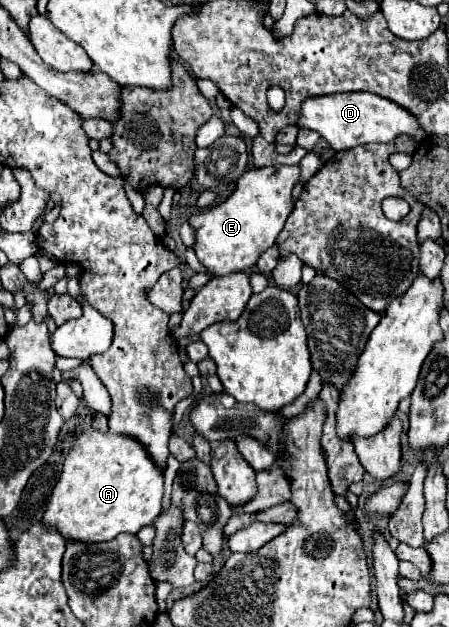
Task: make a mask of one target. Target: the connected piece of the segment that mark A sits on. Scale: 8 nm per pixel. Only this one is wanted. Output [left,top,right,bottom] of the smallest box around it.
[42,429,164,543]

